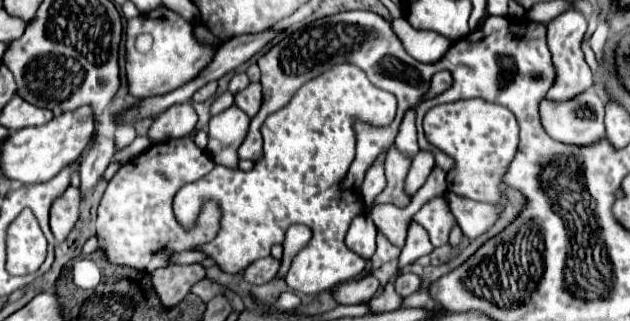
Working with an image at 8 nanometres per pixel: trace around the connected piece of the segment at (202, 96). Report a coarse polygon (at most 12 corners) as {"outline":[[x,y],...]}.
{"outline":[[208,82],[192,96],[194,102],[204,102],[214,96],[218,84]]}

